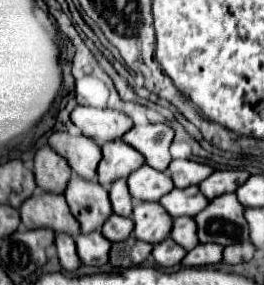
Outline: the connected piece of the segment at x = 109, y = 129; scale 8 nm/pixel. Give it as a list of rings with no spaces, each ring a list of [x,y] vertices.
[[[75,106],[71,112],[71,122],[89,138],[97,140],[97,144],[105,144],[107,140],[121,138],[131,126],[133,120],[123,112],[109,110],[109,108],[89,108],[89,106]]]

